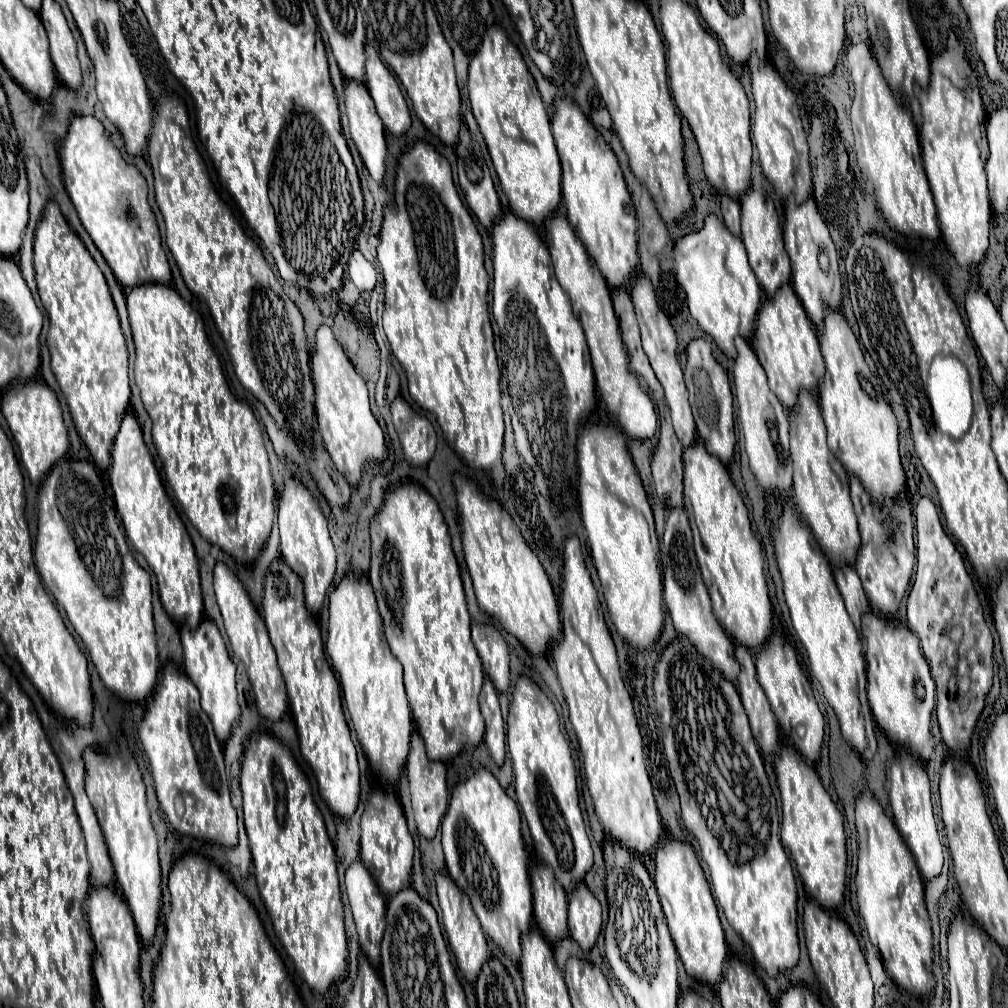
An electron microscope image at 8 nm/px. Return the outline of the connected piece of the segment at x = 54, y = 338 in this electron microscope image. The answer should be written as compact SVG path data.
M50 202L46 206L46 212L38 222L38 228L34 234L34 270L36 270L38 294L50 318L48 350L50 350L52 372L68 402L76 430L92 454L94 464L100 470L106 470L110 466L110 450L112 450L114 436L118 434L120 418L130 404L128 350L126 350L124 334L120 330L118 312L114 308L114 302L110 300L110 290L106 288L106 280L100 268L94 264L94 258L86 252L86 246L82 244L82 240L76 236L76 232L72 232L68 222L64 220L56 202Z

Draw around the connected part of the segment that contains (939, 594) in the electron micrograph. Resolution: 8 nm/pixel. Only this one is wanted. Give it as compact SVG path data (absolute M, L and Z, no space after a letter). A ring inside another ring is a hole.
M920 498L916 508L916 550L918 550L918 562L916 562L916 572L914 572L914 582L908 594L908 626L910 630L920 638L920 648L924 652L924 658L930 664L930 674L936 682L936 718L940 724L942 740L944 744L954 752L954 756L962 758L966 756L966 750L970 746L970 738L974 732L974 724L984 708L986 694L992 686L992 634L988 630L988 625L982 614L982 606L978 602L976 590L972 578L966 572L964 560L960 552L956 550L954 542L948 538L940 524L938 510L930 498ZM950 628L960 628L960 638L954 634L948 634ZM968 680L968 690L962 692L960 682Z

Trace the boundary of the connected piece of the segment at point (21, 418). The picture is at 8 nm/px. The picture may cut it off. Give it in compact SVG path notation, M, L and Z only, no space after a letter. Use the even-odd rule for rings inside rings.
M42 380L12 384L12 394L2 402L2 412L18 446L22 467L28 472L32 484L40 484L50 472L50 468L70 448L68 432L62 420L62 408L56 394Z

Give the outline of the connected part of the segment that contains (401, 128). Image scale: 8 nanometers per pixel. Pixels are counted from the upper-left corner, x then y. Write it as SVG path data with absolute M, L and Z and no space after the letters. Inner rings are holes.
M366 46L366 88L376 104L386 132L394 136L404 134L410 128L408 104L396 78L372 46Z

